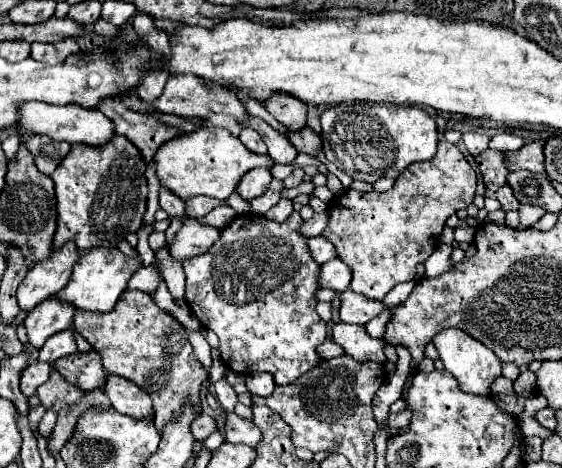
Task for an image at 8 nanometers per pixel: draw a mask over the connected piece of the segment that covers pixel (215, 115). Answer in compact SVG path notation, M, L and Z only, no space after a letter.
M169 76L163 96L159 96L159 100L155 100L153 108L159 110L161 114L175 114L175 116L189 114L189 120L195 120L195 118L201 120L199 128L209 128L209 126L225 128L233 136L241 134L239 132L241 122L251 116L237 96L231 96L231 92L207 92L207 88L203 88L203 84L199 84L199 80L195 82L193 76Z

